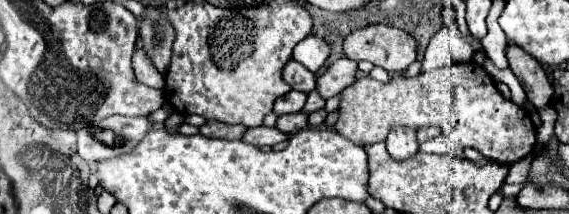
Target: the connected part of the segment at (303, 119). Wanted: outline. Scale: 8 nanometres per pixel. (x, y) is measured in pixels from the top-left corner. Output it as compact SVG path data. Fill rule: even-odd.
M299 111L299 113L293 113L293 115L281 115L277 119L277 129L283 131L283 133L295 133L295 131L301 131L307 127L307 113Z

